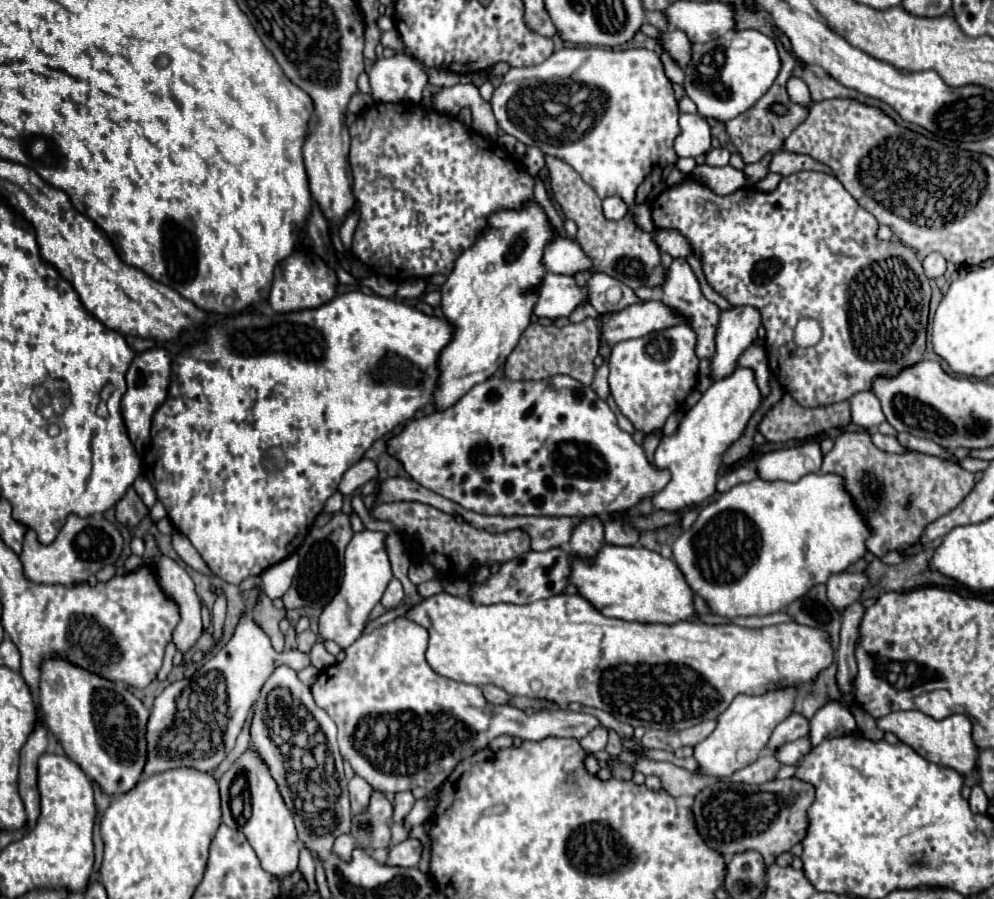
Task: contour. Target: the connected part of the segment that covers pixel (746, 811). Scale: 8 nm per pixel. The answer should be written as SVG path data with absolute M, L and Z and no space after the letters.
M794 777L782 781L774 779L760 785L718 781L694 797L692 817L704 843L720 855L728 857L754 849L762 853L766 865L772 865L780 853L790 851L792 845L804 839L808 827L806 809L812 805L812 797L812 785L796 781Z

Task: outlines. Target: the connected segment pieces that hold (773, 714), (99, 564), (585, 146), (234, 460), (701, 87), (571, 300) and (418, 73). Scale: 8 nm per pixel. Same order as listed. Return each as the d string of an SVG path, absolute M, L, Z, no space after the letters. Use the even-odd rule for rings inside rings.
M766 693L766 695L736 695L730 707L716 719L716 729L694 745L694 759L698 763L696 775L710 775L716 779L730 777L734 771L754 763L764 751L772 729L784 721L794 707L796 693Z
M70 515L58 533L58 537L50 545L42 545L36 539L36 533L28 529L24 537L24 549L20 555L20 561L24 565L24 573L34 583L46 583L46 585L76 585L88 581L90 575L96 575L102 567L114 565L122 555L124 539L114 523L98 515L98 519L92 515L88 519L82 519L78 515Z
M564 47L560 51L554 51L546 61L542 61L540 65L532 65L532 67L510 67L508 73L502 77L502 83L494 89L492 93L492 99L490 99L490 105L492 105L492 111L494 111L494 117L498 121L498 127L516 137L520 143L524 145L532 145L532 147L538 147L542 149L546 155L552 155L552 157L558 157L562 161L566 161L568 165L572 165L580 177L598 193L600 199L606 199L610 195L616 195L620 197L626 205L628 205L628 213L632 215L632 221L646 233L652 233L654 231L654 223L652 223L652 217L650 217L650 209L638 209L636 205L636 189L638 185L644 181L644 177L652 171L654 165L668 165L670 161L674 163L678 157L674 153L674 139L676 135L680 133L680 127L678 127L678 117L680 117L680 111L678 111L678 103L676 103L676 97L674 97L674 91L672 91L672 83L670 79L666 77L664 73L664 65L660 61L660 57L654 53L654 51L648 51L648 49L608 49L608 47ZM548 101L554 101L554 105L558 105L558 115L548 115L544 105Z
M362 291L338 293L332 301L318 309L270 315L260 309L246 309L226 315L204 329L204 339L200 343L182 349L174 357L168 397L152 415L152 437L142 455L142 473L150 479L158 501L164 503L172 525L192 541L212 573L226 583L240 585L246 577L260 575L268 567L290 557L302 545L314 519L324 509L326 499L338 489L346 469L358 463L376 439L384 437L394 427L408 421L420 407L430 403L432 389L438 381L438 353L450 343L450 339L452 327L446 319L428 317L402 301L380 295L364 295Z
M754 29L732 31L730 39L728 35L724 35L708 43L692 45L690 53L692 59L684 67L684 91L696 103L698 113L704 119L716 119L720 123L730 121L750 109L770 89L776 73L780 71L780 59L774 39Z
M544 273L544 279L538 287L538 301L534 305L534 313L546 319L568 317L572 309L576 309L586 299L586 287L580 289L572 277Z
M398 53L390 59L378 59L368 72L371 96L376 103L420 103L428 75L414 57Z

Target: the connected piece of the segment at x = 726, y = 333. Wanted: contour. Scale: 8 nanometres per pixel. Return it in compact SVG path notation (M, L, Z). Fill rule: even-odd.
M734 307L730 311L722 311L716 337L714 337L714 357L712 365L712 381L720 381L730 377L738 367L738 357L748 349L758 337L760 313L752 307Z

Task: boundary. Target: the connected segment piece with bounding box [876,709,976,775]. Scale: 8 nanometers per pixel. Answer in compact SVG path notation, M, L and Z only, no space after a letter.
M896 711L886 717L876 719L876 725L880 731L894 733L902 743L910 745L916 753L920 753L924 759L952 767L960 775L972 775L972 753L976 753L976 745L972 745L972 723L964 715L950 715L946 719L932 719L930 715L922 711Z

